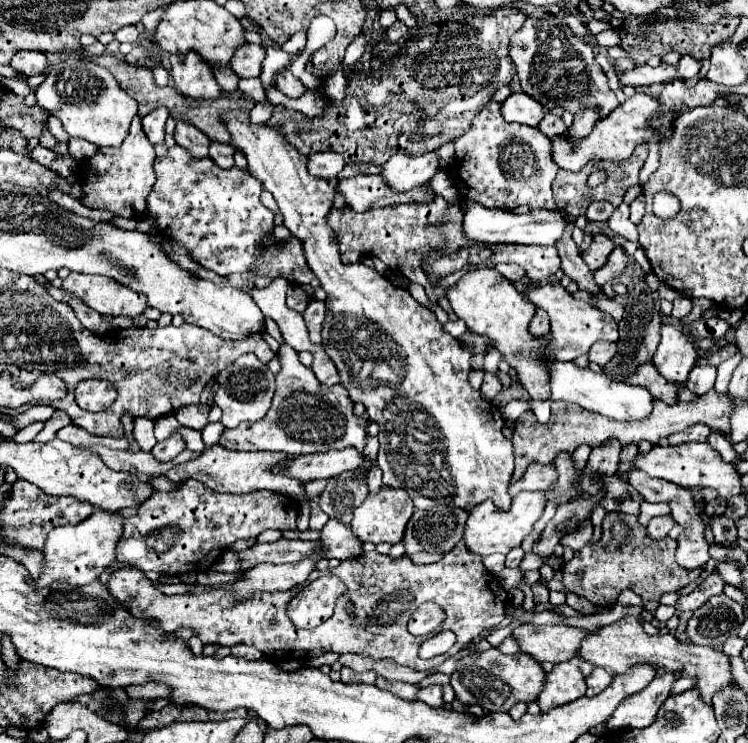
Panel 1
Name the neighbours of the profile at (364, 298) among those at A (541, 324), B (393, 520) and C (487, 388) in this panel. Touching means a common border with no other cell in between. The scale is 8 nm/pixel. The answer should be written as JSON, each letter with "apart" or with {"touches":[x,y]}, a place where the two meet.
{"A":"apart","B":{"touches":[405,490]},"C":{"touches":[484,397]}}

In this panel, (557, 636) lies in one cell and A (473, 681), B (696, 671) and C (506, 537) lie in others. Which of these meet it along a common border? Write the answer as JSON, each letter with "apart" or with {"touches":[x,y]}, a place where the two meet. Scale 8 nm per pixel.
{"A":{"touches":[531,656]},"B":{"touches":[580,644]},"C":"apart"}

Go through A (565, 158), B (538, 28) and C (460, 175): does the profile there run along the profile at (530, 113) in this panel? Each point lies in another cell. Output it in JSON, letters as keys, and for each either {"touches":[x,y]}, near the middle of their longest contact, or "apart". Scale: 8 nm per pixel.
{"A":"apart","B":{"touches":[535,100]},"C":{"touches":[514,121]}}

